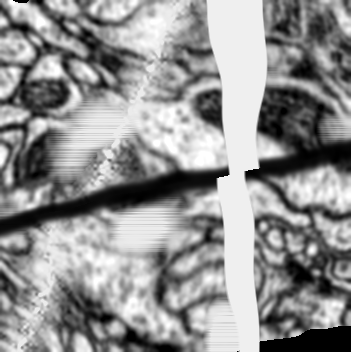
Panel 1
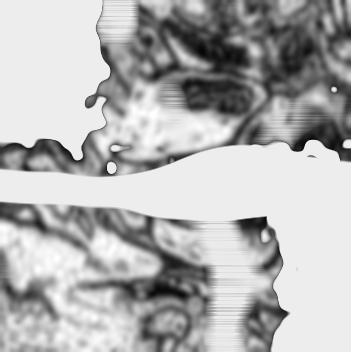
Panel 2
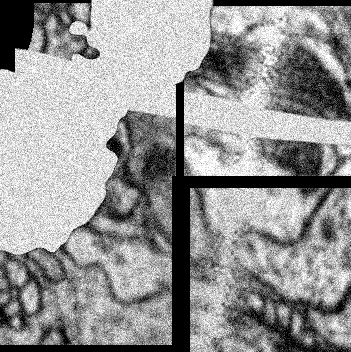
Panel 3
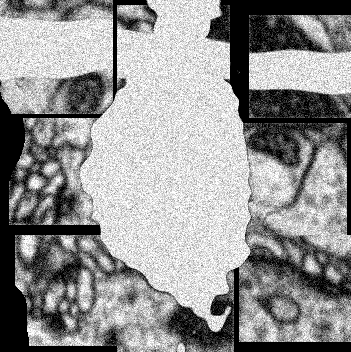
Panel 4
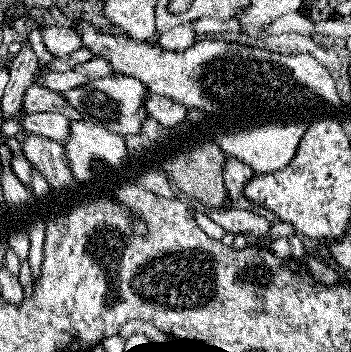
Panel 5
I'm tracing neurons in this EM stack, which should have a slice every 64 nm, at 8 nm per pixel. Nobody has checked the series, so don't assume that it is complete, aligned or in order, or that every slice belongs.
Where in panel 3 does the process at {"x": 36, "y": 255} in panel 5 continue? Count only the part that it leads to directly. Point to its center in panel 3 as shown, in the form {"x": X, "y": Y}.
{"x": 30, "y": 296}

